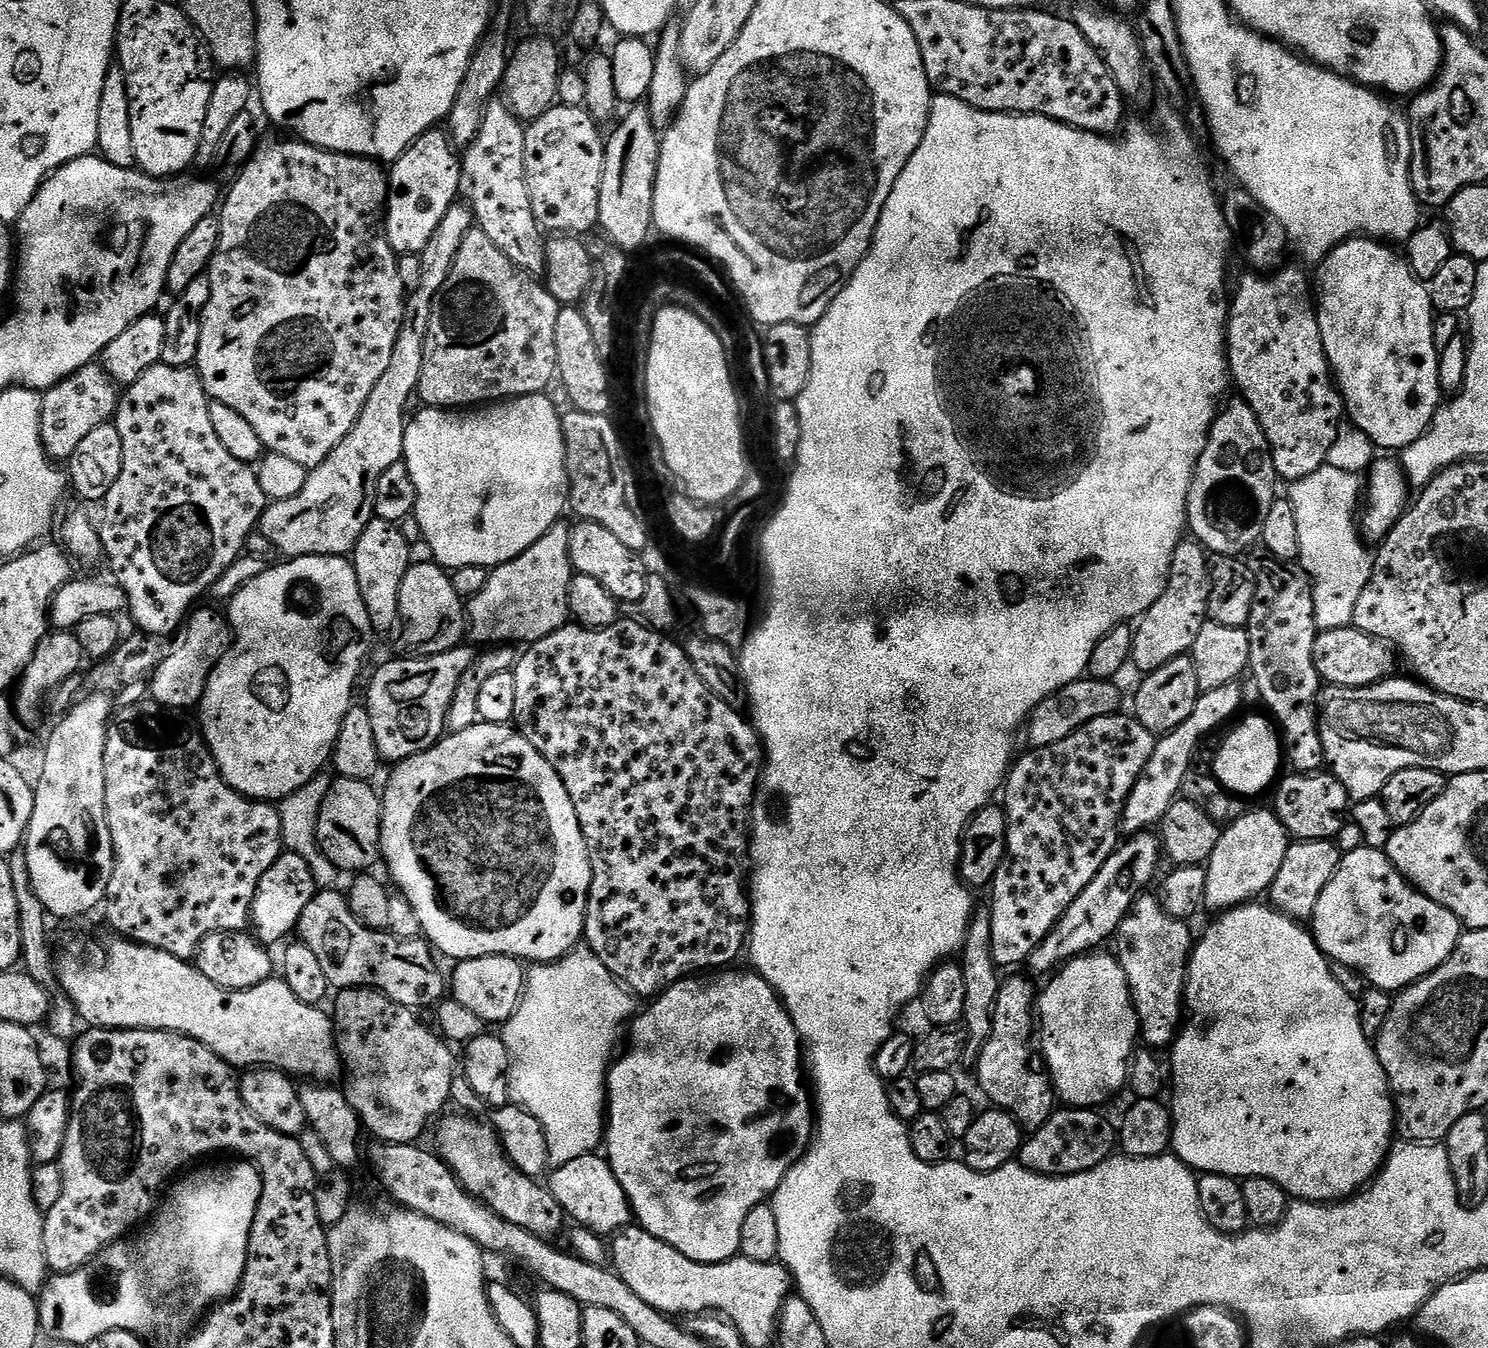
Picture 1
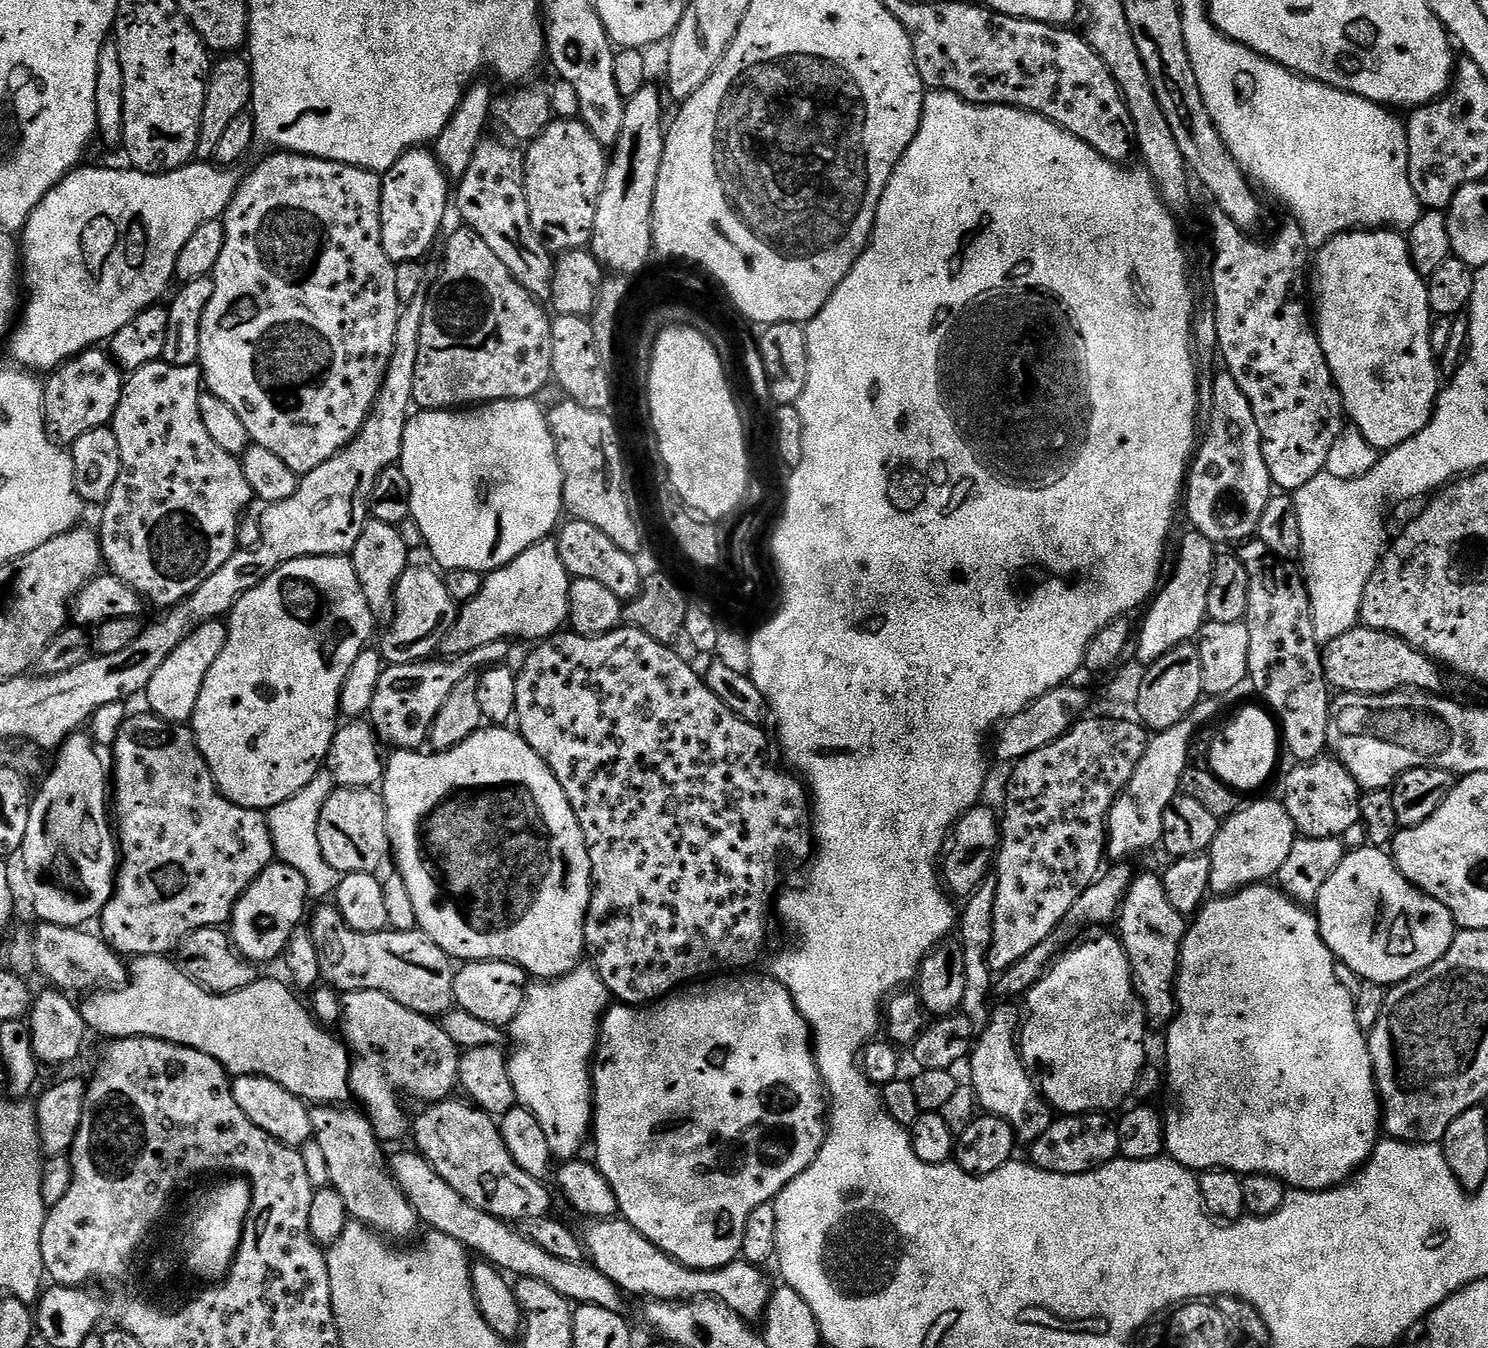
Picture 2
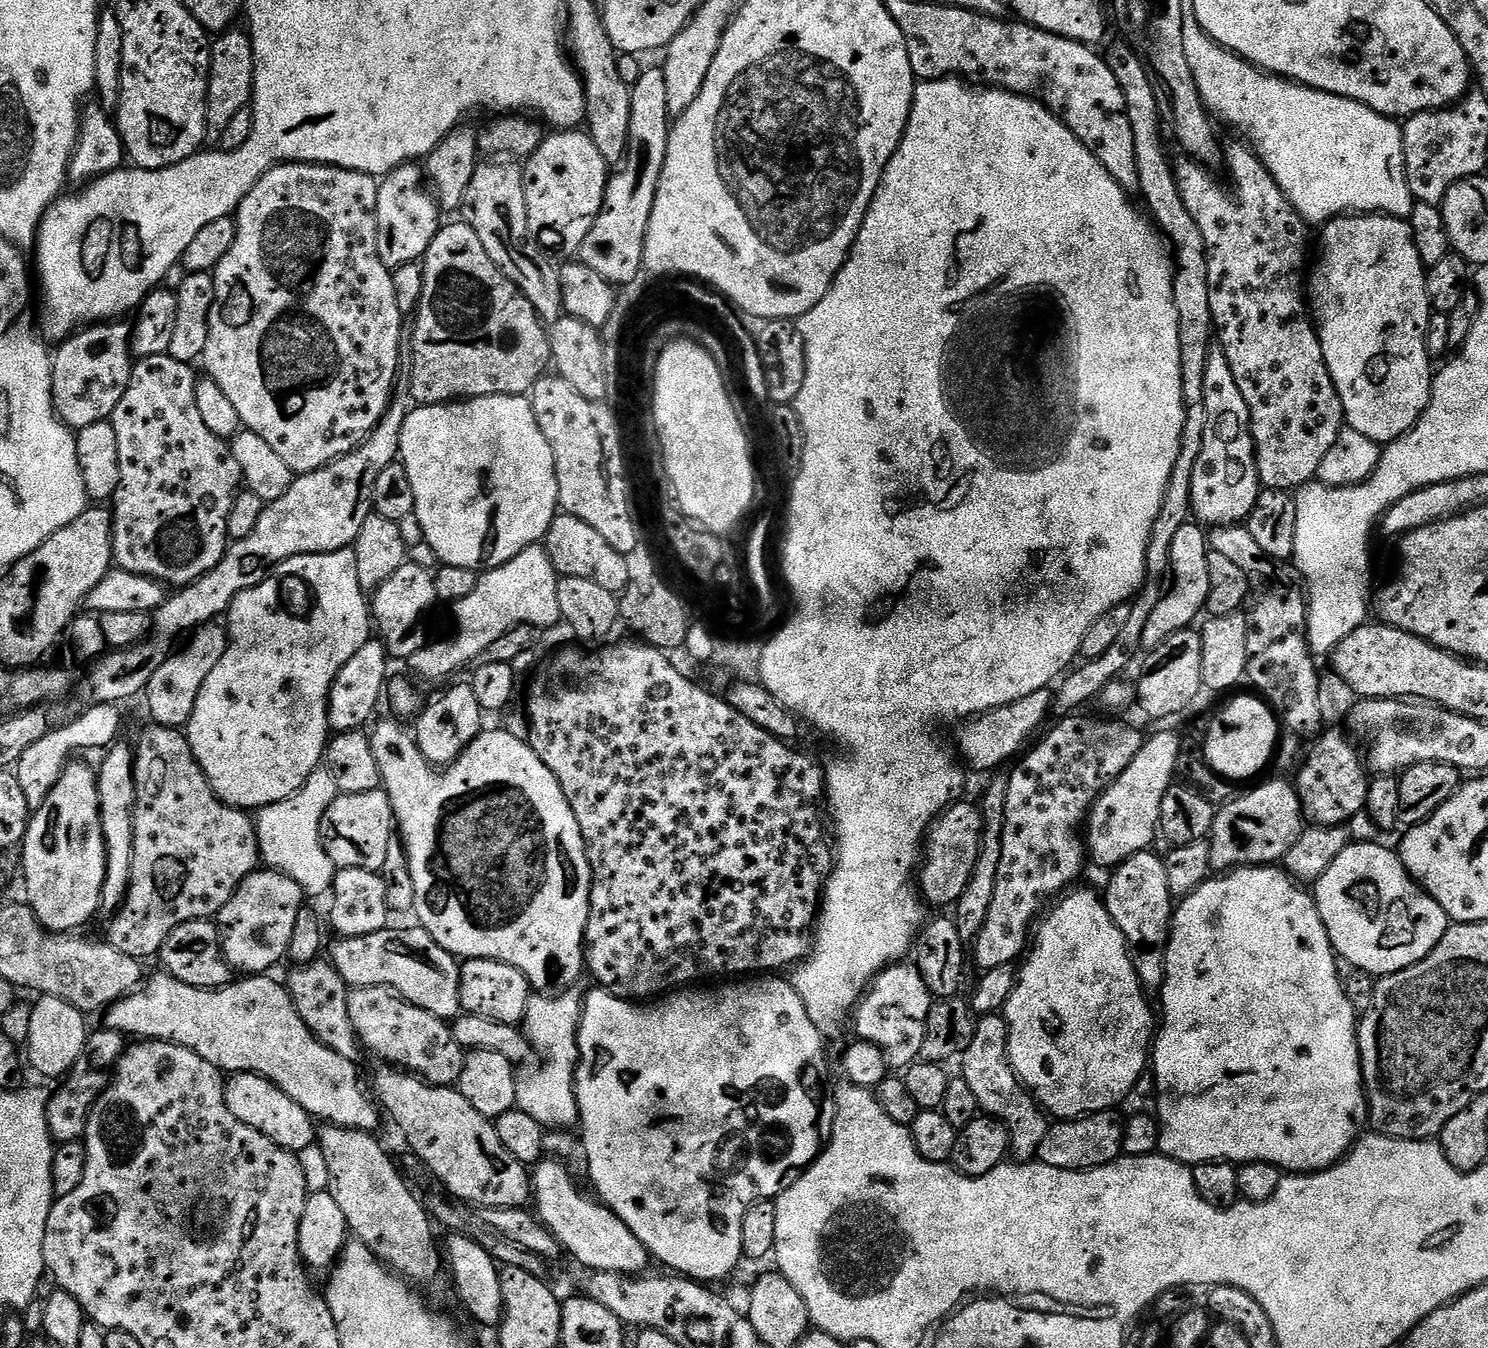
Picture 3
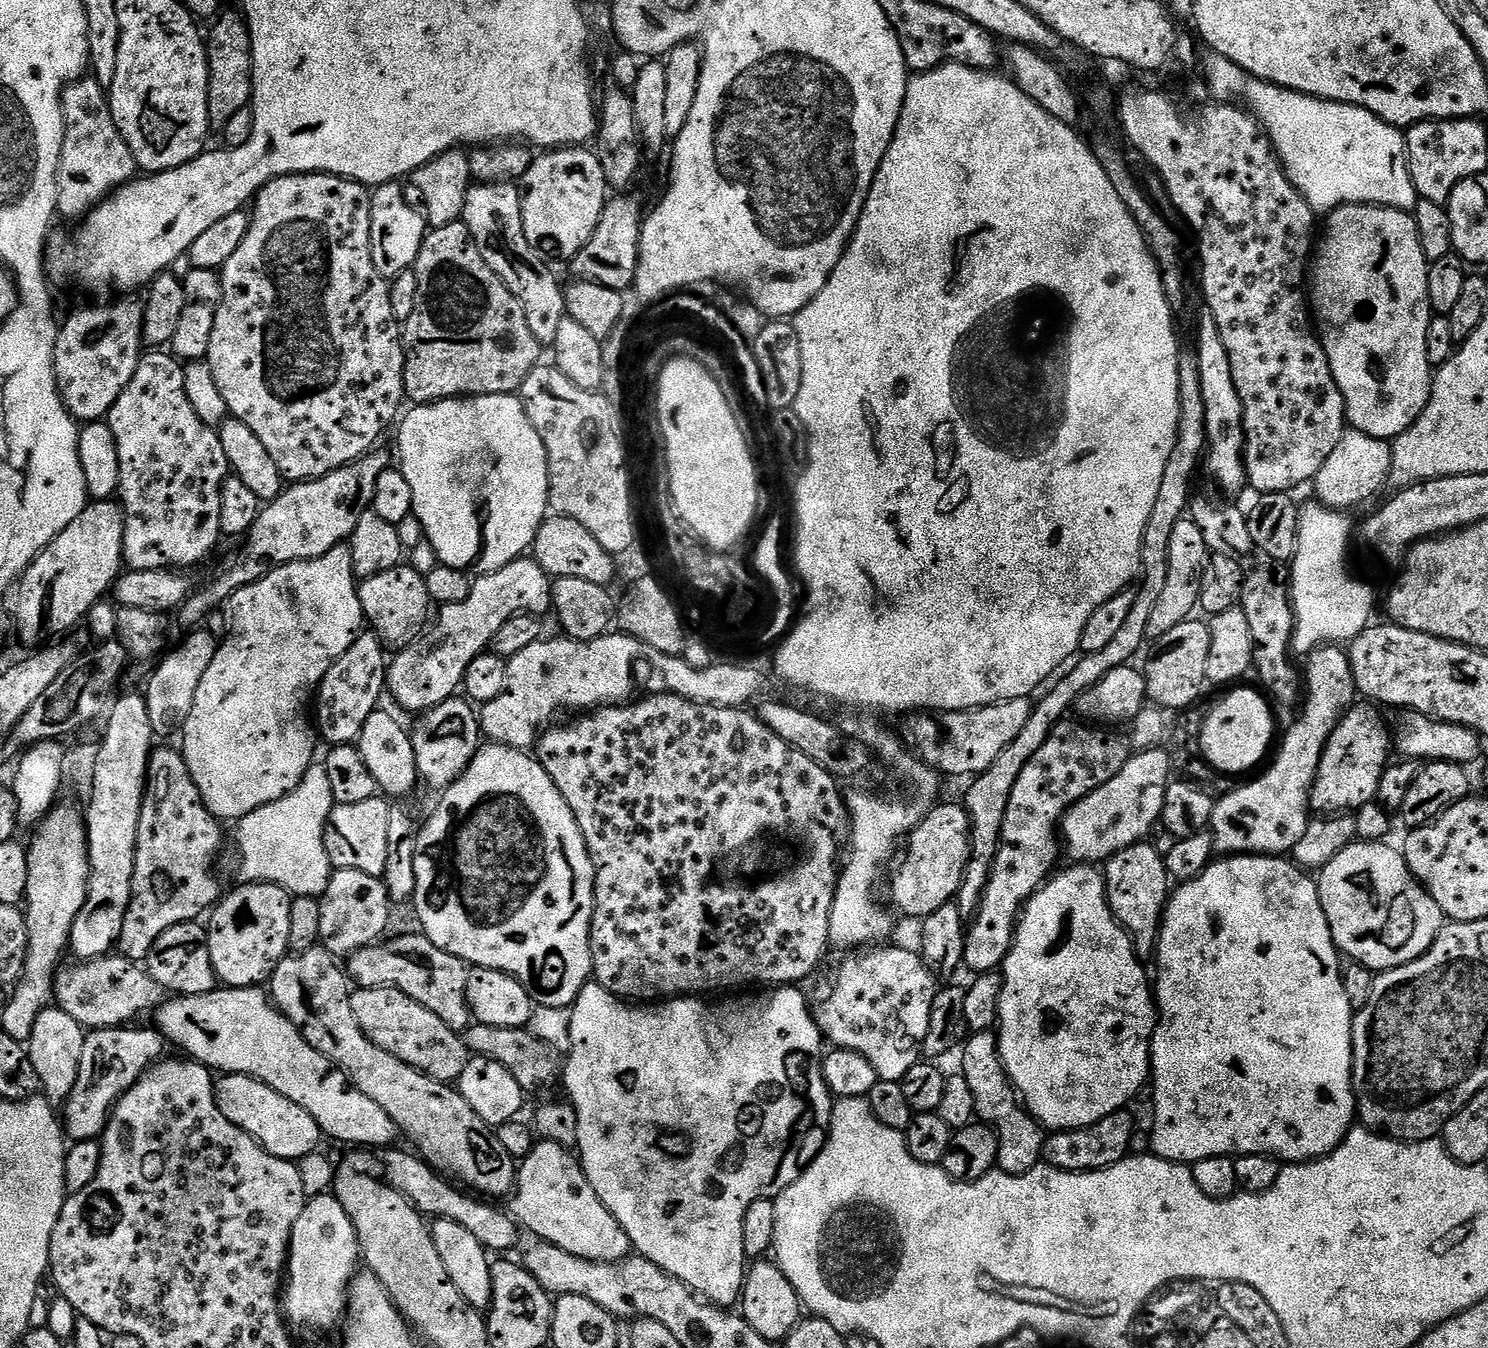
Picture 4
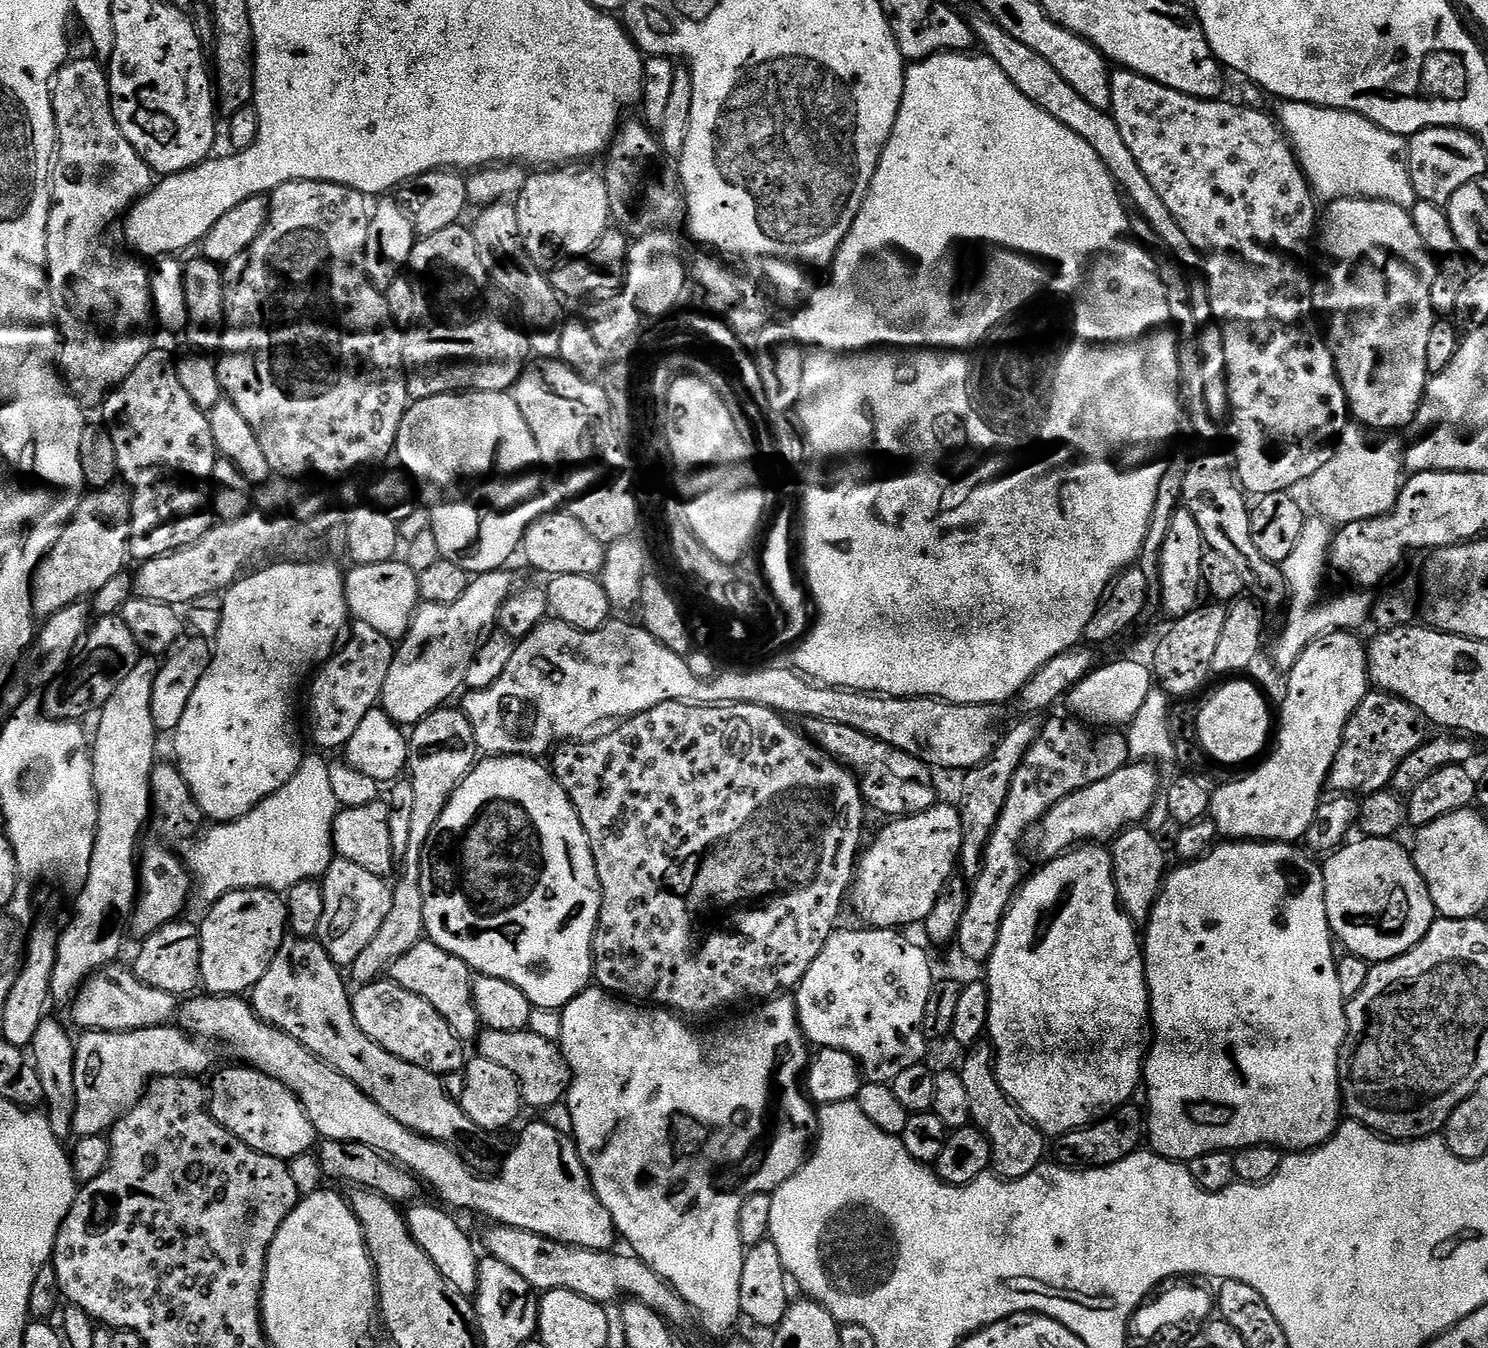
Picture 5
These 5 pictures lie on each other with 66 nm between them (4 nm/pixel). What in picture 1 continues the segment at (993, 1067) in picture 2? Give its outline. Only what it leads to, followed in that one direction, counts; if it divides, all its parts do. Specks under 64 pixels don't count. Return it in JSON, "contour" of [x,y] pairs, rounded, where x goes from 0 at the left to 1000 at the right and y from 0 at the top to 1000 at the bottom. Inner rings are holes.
{"contour":[[[677,724],[672,728],[671,740],[667,747],[667,763],[661,769],[659,780],[655,784],[656,801],[659,807],[667,816],[670,823],[679,826],[685,833],[686,838],[696,838],[699,837],[710,824],[711,814],[707,802],[701,795],[694,793],[694,780],[695,783],[695,746],[698,741],[697,734],[694,734],[692,725]]]}

